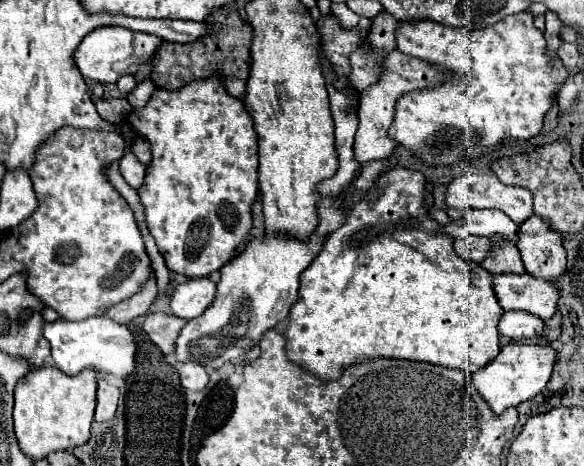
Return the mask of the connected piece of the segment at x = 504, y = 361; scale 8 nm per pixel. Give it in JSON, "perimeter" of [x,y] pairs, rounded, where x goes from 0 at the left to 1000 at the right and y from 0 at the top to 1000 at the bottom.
{"perimeter":[[[873,734],[860,742],[856,760],[836,785],[822,790],[815,803],[805,807],[805,824],[832,858],[842,888],[856,888],[860,880],[887,871],[918,850],[938,824],[949,777],[952,777],[952,751],[938,738],[918,742],[918,738]]]}

